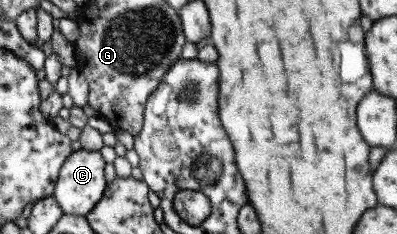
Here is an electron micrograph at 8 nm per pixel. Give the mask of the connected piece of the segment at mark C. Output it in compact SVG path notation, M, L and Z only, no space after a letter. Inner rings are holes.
M78 149L64 159L53 188L53 197L64 214L83 217L95 207L107 185L103 173L104 165L99 151Z

